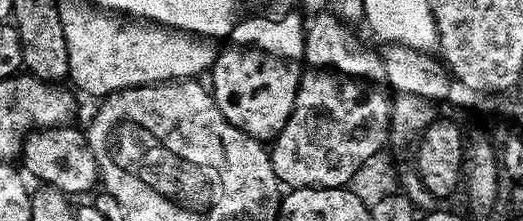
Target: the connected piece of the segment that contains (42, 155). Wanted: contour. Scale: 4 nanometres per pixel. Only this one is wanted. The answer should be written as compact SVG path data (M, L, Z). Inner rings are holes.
M74 124L57 126L53 129L37 129L30 133L23 142L21 154L22 168L39 180L44 186L56 189L68 195L87 193L94 185L100 184L97 159L93 147L87 141L87 134L82 128L74 129Z

